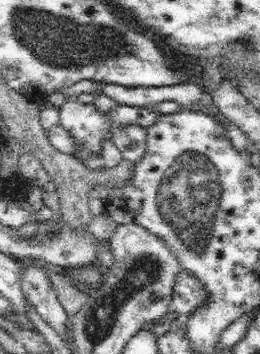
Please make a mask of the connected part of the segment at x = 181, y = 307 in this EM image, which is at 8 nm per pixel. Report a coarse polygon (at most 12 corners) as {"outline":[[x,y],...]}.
{"outline":[[180,268],[171,312],[187,318],[208,300],[201,281]]}

